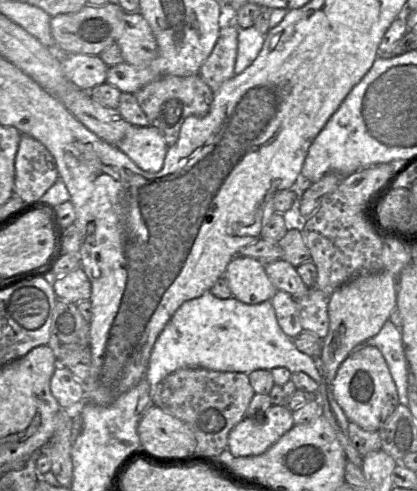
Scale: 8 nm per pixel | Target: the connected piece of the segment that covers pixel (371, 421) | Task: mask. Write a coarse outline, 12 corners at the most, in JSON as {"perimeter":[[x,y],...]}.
{"perimeter":[[358,346],[332,391],[348,421],[379,431],[400,404],[378,348]]}

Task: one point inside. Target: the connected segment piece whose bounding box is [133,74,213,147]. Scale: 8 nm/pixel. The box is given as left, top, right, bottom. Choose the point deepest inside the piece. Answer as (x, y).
(168, 101)

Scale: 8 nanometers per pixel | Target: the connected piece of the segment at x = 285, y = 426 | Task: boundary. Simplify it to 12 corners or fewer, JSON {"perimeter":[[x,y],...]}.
{"perimeter":[[286,404],[244,417],[230,431],[232,457],[263,454],[294,426]]}

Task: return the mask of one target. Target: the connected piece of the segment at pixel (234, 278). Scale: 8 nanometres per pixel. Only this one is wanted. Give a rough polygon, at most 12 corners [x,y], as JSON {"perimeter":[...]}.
{"perimeter":[[236,255],[224,278],[245,304],[271,300],[277,291],[265,264]]}

